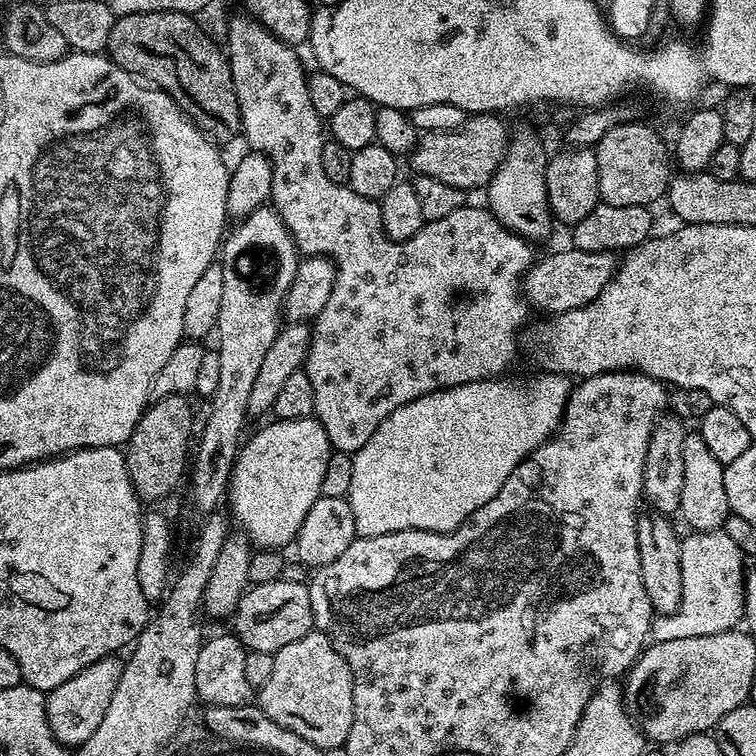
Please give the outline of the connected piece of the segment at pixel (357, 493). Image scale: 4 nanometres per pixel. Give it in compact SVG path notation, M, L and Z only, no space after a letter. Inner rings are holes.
M547 370L539 373L533 380L524 380L519 384L516 380L509 378L493 378L491 380L479 380L478 382L466 382L462 386L453 388L443 388L437 392L426 394L422 398L414 398L414 402L399 404L392 413L370 434L370 442L362 446L352 456L354 475L350 477L350 490L347 494L347 501L354 510L354 526L357 537L377 536L378 534L390 534L391 532L401 532L402 530L426 530L427 532L453 532L478 506L486 506L498 490L502 490L502 482L510 478L510 474L519 464L525 460L538 446L545 444L552 433L560 425L560 420L564 416L564 411L568 405L568 395L572 392L574 384L569 377L563 374L549 372Z

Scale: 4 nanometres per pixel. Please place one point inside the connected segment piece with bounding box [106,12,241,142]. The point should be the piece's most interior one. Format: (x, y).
(167, 50)

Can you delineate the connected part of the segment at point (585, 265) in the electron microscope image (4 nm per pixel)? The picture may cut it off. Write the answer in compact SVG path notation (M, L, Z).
M567 246L561 252L552 252L535 261L522 281L524 299L533 309L541 308L544 314L555 314L586 306L602 294L616 271L617 257L611 252L583 252L581 248Z

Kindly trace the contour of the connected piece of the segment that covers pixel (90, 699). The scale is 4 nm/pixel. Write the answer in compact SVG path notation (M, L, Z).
M119 655L107 656L86 666L86 670L74 674L74 678L62 682L62 686L45 695L46 718L58 743L75 750L94 734L94 730L98 730L106 709L110 707L110 698L114 698L114 689L118 686L118 678L122 678L123 669L124 660Z

